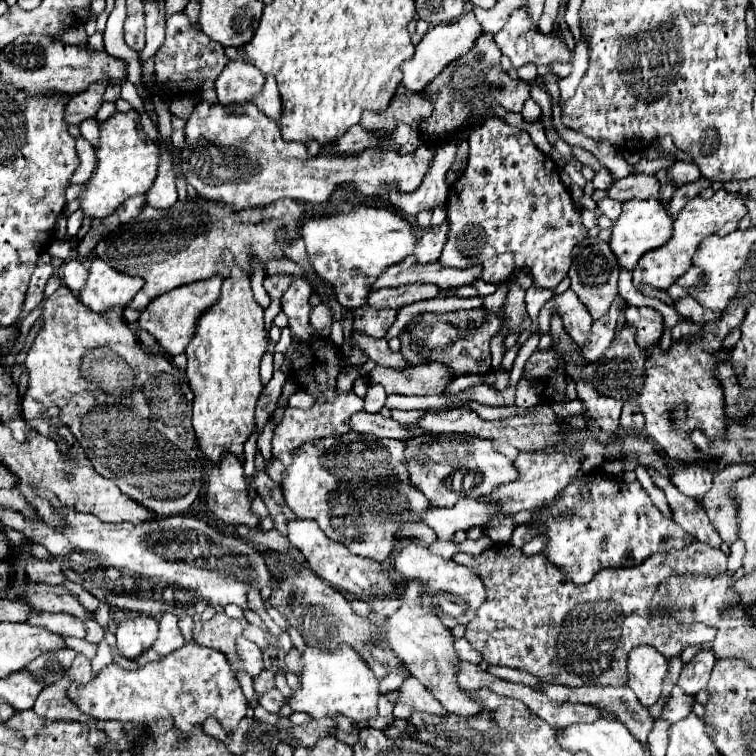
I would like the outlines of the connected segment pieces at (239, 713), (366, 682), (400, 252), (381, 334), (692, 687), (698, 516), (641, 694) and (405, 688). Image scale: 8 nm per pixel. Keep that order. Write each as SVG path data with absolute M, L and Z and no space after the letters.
M185 644L163 660L145 664L133 672L109 664L89 684L77 686L73 682L69 698L95 720L121 720L149 726L161 718L173 718L181 742L189 738L193 726L203 726L207 718L219 720L227 734L231 734L249 708L227 658L221 652L199 644Z
M307 646L303 652L305 670L299 676L301 690L293 692L287 704L297 710L305 712L311 718L325 718L325 716L347 716L359 722L369 722L377 718L377 702L379 702L379 680L373 676L371 668L363 662L363 658L351 650L349 646L339 646L337 652L317 650Z
M343 206L335 214L321 216L321 220L307 220L301 234L315 274L337 290L337 300L347 310L365 306L375 278L389 266L411 256L419 242L419 232L415 232L409 220L387 208L373 206Z
M365 306L361 310L355 310L355 330L371 338L385 338L385 332L395 322L395 318L397 318L397 310L393 308L379 310Z
M701 650L697 656L691 658L691 662L687 662L683 666L683 672L679 676L679 688L683 688L685 694L695 696L701 688L707 686L711 670L713 670L713 652L709 650Z
M651 468L651 478L653 482L665 492L667 496L667 502L669 506L673 508L673 520L687 532L687 534L693 534L695 540L699 542L705 542L707 546L715 546L719 548L723 544L723 540L719 538L717 530L713 528L713 524L709 522L705 510L689 496L681 494L669 478L657 474L653 468Z
M637 646L627 660L627 686L637 694L639 702L649 708L661 694L661 684L667 674L667 658L653 646Z
M407 678L405 684L399 688L401 698L395 706L395 718L407 720L407 716L411 716L415 710L419 712L427 712L427 714L435 714L435 716L447 716L449 712L443 710L443 706L433 698L433 694L429 694L425 690L425 686L421 682L417 682L415 678Z

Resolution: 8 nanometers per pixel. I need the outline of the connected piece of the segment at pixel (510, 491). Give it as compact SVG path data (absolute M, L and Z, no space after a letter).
M521 452L515 460L519 470L519 480L509 482L485 496L489 502L499 502L503 514L517 514L521 510L535 510L545 506L549 500L555 500L573 478L581 474L581 454L573 452Z

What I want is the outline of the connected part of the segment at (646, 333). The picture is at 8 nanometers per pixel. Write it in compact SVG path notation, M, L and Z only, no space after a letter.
M627 308L627 326L635 326L637 330L637 342L641 348L653 346L653 342L659 342L663 336L663 316L653 308Z

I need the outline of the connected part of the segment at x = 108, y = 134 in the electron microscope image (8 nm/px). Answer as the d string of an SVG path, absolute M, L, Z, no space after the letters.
M129 110L117 112L101 124L101 148L97 150L99 162L91 180L85 184L83 194L79 196L79 206L87 216L107 218L127 198L145 194L153 186L159 166L159 146L143 132L139 120L141 114L137 110Z

